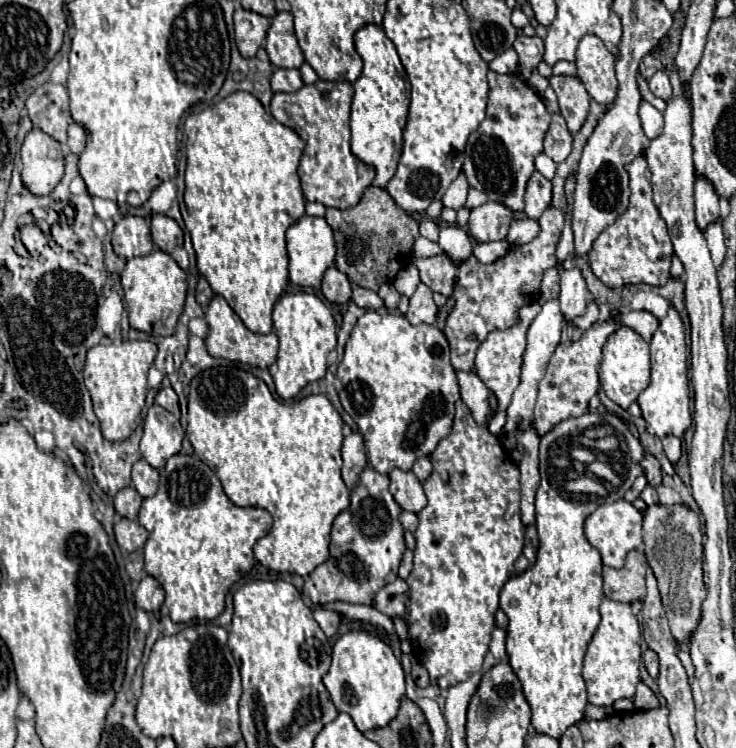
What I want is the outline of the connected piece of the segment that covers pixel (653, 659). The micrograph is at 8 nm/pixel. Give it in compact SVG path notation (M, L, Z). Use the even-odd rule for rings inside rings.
M646 650L646 654L644 654L644 666L646 666L646 670L648 670L648 674L652 678L658 678L658 656L652 650Z

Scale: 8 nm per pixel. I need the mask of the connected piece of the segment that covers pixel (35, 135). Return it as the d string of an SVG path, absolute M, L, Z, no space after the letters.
M32 128L24 138L20 154L26 188L36 196L52 192L64 174L62 146L40 128Z

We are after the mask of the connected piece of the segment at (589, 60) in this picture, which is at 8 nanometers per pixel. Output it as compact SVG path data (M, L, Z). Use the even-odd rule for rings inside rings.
M582 36L576 50L576 68L590 98L594 98L600 106L608 106L616 96L614 54L598 36Z

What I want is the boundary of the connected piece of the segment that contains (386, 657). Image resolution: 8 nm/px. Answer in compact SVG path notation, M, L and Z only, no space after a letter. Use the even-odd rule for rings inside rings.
M348 632L340 636L332 648L332 666L324 676L332 702L338 712L348 714L360 732L388 726L400 708L400 698L406 694L402 664L392 654L392 648L380 638L364 632Z

